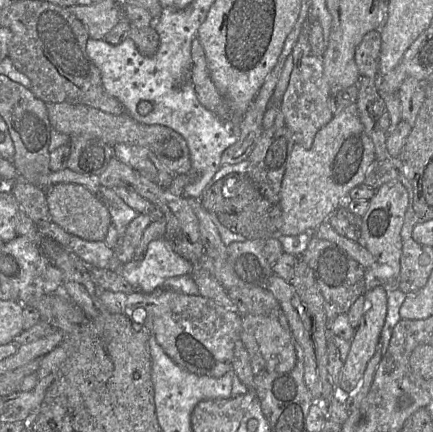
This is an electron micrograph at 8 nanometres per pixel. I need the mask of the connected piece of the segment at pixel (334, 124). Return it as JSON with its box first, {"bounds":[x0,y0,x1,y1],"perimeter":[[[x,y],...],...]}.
{"bounds":[277,104,374,236],"perimeter":[[[356,104],[335,114],[332,120],[317,132],[309,149],[294,144],[281,186],[279,206],[282,214],[277,236],[297,236],[313,232],[345,203],[351,189],[364,183],[366,173],[374,160],[374,144],[360,121]]]}

